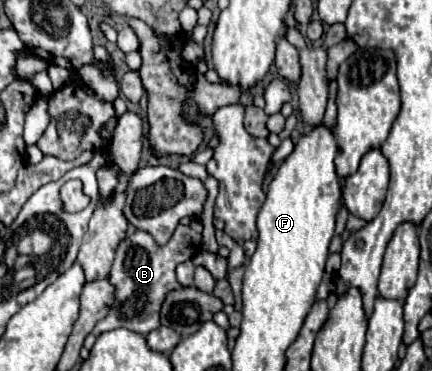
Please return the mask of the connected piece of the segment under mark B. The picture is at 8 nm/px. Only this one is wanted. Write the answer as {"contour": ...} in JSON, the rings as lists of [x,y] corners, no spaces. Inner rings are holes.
{"contour":[[[192,220],[190,226],[178,226],[174,236],[164,244],[154,244],[154,238],[148,232],[136,230],[132,236],[124,238],[116,250],[116,260],[110,270],[110,282],[116,288],[116,300],[110,308],[110,314],[100,320],[94,328],[94,336],[110,332],[114,328],[128,328],[138,334],[150,334],[160,326],[160,308],[162,300],[172,290],[182,288],[176,280],[176,266],[190,260],[202,248],[202,222]]]}

